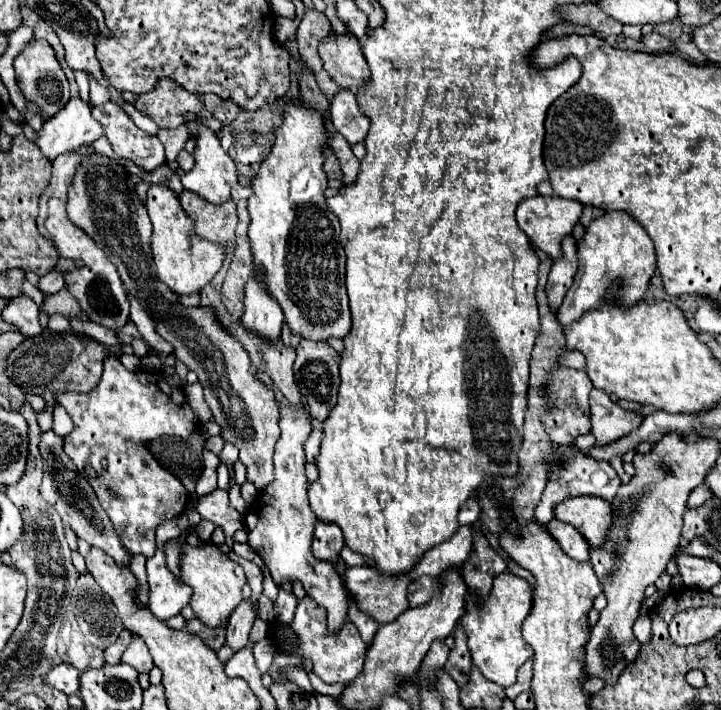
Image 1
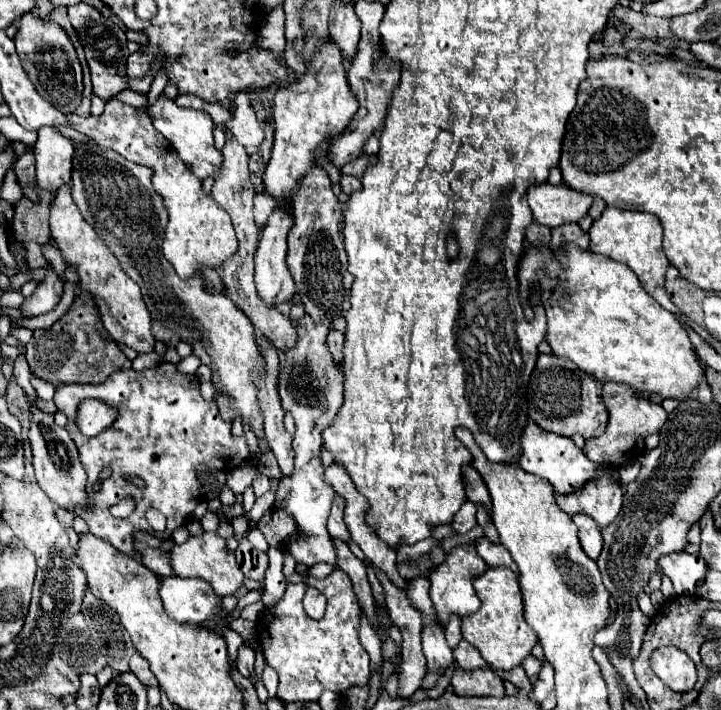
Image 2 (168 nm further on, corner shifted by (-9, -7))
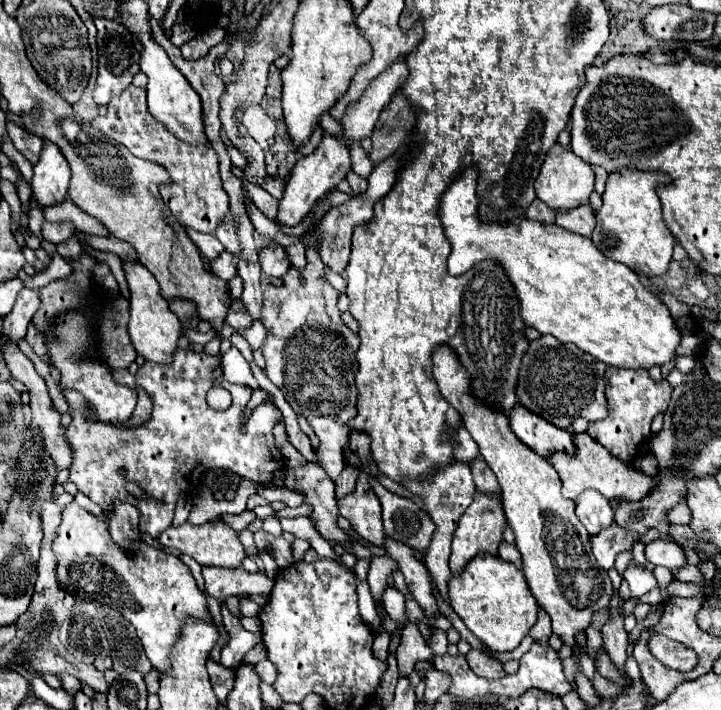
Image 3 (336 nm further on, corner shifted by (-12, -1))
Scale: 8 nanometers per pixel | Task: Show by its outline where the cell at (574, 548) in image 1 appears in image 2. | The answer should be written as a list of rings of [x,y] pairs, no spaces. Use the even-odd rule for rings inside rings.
[[[575,515],[573,517],[573,523],[577,525],[579,529],[579,543],[583,547],[583,551],[591,557],[591,559],[597,559],[601,555],[601,547],[603,547],[603,537],[601,537],[601,529],[597,527],[597,523],[587,517],[587,515]]]

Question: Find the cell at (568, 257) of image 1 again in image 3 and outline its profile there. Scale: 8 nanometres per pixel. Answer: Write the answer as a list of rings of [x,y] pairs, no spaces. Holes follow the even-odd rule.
[[[580,205],[576,209],[560,209],[560,213],[556,213],[556,225],[574,231],[578,235],[590,237],[592,229],[594,229],[594,211],[588,205]]]

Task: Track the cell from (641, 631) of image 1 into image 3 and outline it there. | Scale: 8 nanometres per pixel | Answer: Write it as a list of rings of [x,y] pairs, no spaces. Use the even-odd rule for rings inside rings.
[[[628,567],[622,573],[622,577],[628,583],[632,597],[642,597],[656,587],[656,579],[654,579],[652,571],[644,571],[640,567]]]

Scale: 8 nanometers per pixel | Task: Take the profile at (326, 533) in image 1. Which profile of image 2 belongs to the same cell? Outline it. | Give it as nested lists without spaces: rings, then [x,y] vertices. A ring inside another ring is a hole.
[[[335,495],[331,515],[329,515],[329,523],[327,523],[327,531],[329,531],[331,539],[341,539],[343,543],[349,543],[351,535],[349,535],[349,531],[345,527],[345,521],[343,521],[343,507],[345,507],[343,497]]]

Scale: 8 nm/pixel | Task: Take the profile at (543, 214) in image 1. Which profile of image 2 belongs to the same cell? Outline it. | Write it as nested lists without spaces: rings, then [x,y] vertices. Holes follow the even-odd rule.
[[[543,183],[529,187],[527,201],[535,223],[555,229],[585,217],[593,199],[569,189],[567,185],[553,187],[551,183]]]

